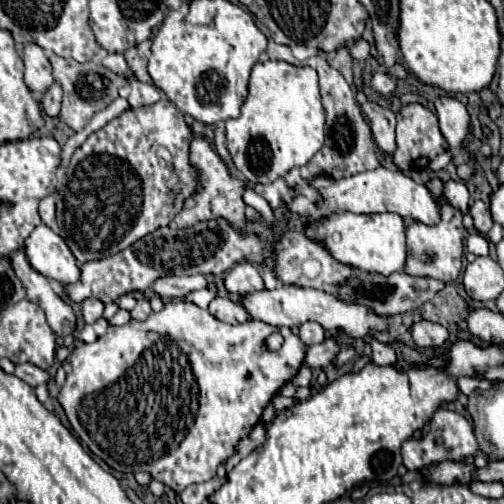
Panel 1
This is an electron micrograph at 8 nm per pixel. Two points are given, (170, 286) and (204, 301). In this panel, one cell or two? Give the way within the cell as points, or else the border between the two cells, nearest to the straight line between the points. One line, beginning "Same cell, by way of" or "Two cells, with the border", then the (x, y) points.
Two cells, with the border (186, 300), (186, 297), (190, 293), (210, 287)

